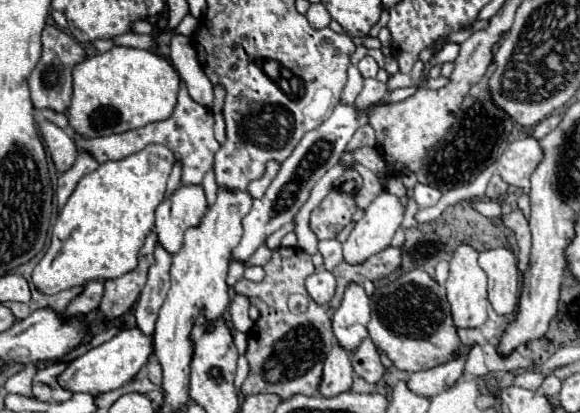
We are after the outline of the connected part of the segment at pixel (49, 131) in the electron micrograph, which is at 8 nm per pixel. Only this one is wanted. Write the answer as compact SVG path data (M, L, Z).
M41 121L39 129L41 129L41 135L47 143L47 149L53 157L57 171L67 171L75 163L75 157L77 157L77 149L75 149L73 139L51 121Z

